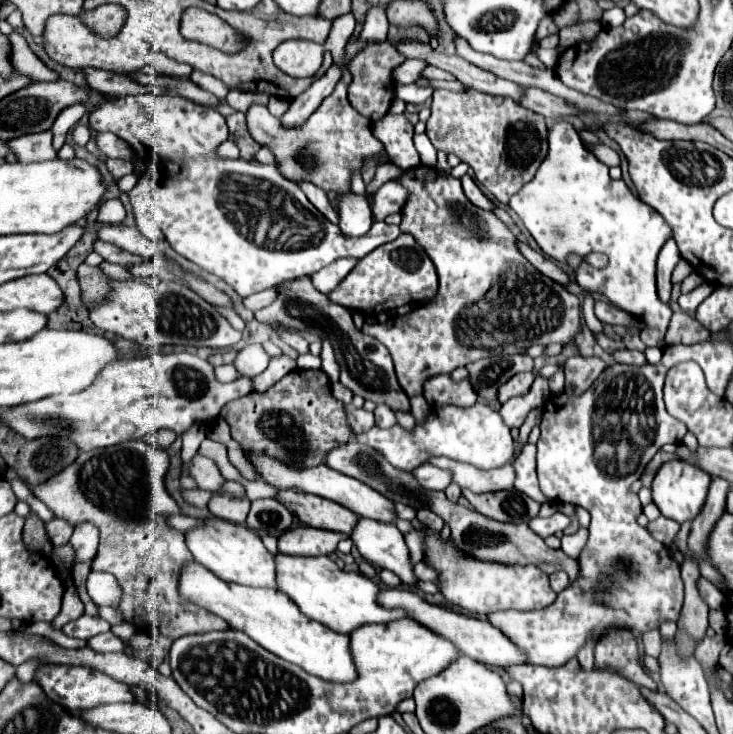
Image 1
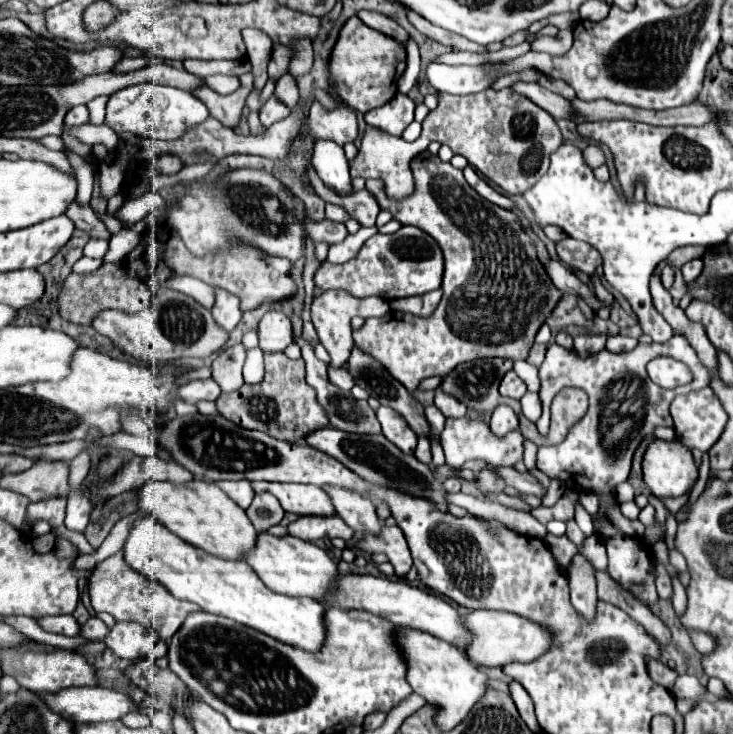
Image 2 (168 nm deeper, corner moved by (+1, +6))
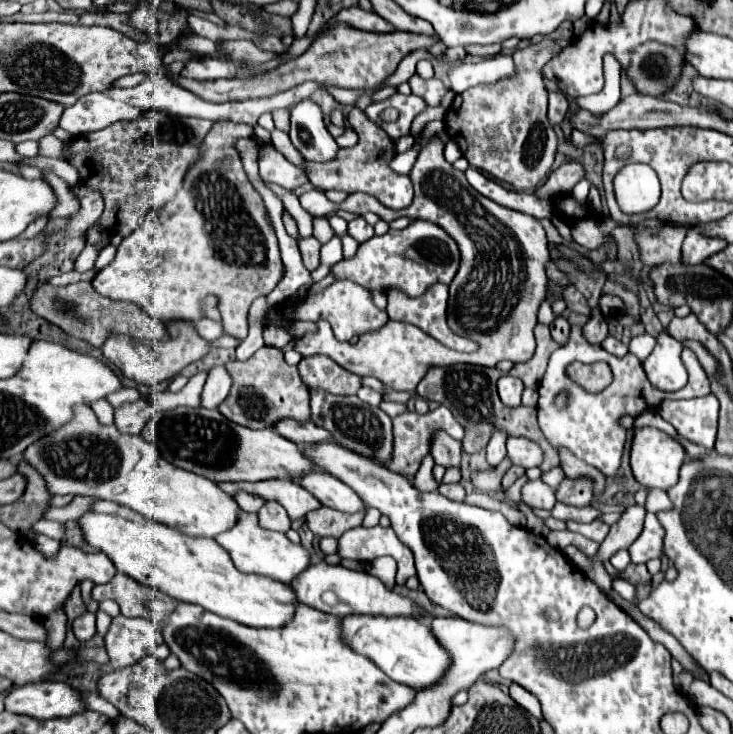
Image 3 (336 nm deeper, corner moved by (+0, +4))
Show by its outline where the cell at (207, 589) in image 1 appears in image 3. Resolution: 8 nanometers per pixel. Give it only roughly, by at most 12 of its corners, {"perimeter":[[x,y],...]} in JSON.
{"perimeter":[[97,500],[87,544],[161,594],[253,628],[291,622],[293,590],[239,572],[213,538]]}

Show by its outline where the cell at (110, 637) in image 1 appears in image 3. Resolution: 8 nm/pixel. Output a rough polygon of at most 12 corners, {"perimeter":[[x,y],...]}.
{"perimeter":[[83,612],[73,620],[79,642],[95,636],[95,614]]}

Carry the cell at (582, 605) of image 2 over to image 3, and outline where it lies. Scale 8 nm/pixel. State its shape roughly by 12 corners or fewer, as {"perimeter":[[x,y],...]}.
{"perimeter":[[629,506],[593,560],[629,548],[643,530],[645,508]]}

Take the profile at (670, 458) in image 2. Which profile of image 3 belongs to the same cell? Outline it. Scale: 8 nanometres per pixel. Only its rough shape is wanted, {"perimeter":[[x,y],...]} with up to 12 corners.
{"perimeter":[[635,428],[631,470],[645,488],[669,490],[683,446],[657,428]]}

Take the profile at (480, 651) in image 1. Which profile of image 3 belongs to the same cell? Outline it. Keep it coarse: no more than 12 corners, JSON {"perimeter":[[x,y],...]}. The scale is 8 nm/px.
{"perimeter":[[309,566],[289,586],[335,616],[425,616],[367,572]]}

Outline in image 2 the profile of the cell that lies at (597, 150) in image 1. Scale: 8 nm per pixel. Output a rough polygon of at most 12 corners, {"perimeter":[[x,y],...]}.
{"perimeter":[[596,144],[584,148],[586,164],[592,168],[606,164],[602,148]]}

